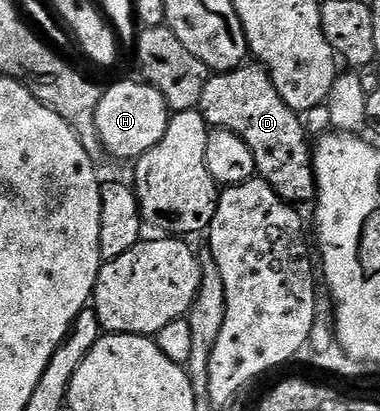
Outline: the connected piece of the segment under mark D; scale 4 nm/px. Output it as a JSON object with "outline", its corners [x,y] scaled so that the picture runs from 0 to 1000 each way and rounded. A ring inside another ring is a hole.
{"outline":[[[645,151],[611,175],[547,182],[539,221],[521,265],[558,311],[589,311],[624,326],[666,365],[666,394],[679,436],[708,443],[737,482],[768,501],[829,482],[829,401],[824,360],[808,353],[789,275],[774,273],[729,229],[729,209],[708,190],[703,168],[679,151]]]}

